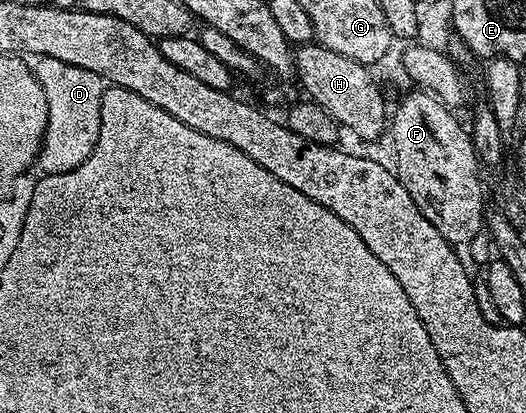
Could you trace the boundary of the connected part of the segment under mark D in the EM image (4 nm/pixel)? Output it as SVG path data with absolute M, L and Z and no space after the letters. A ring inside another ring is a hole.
M42 54L27 57L28 66L34 78L42 86L42 94L46 94L46 134L44 144L38 157L39 171L46 176L66 174L86 158L94 150L100 133L100 115L102 114L102 94L106 81L94 70L82 70L82 66L70 66L66 62L58 62L58 58L46 58Z

